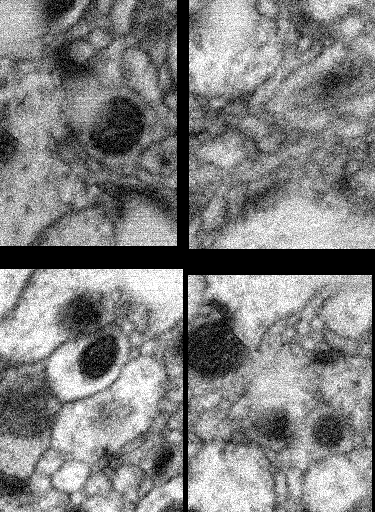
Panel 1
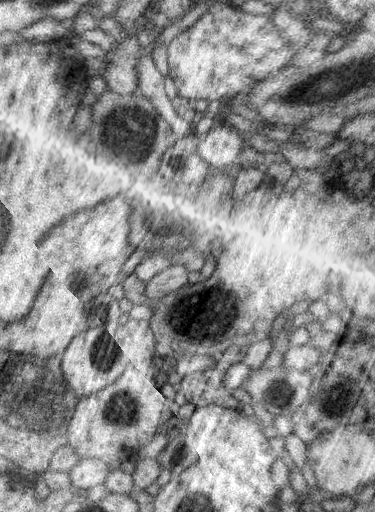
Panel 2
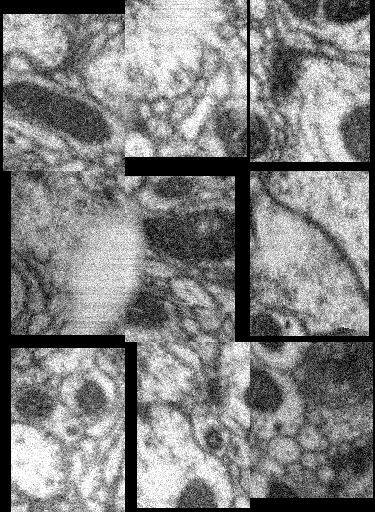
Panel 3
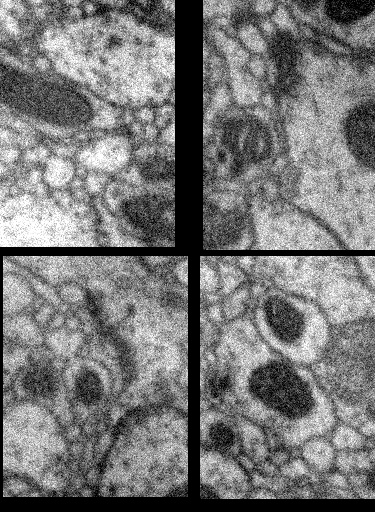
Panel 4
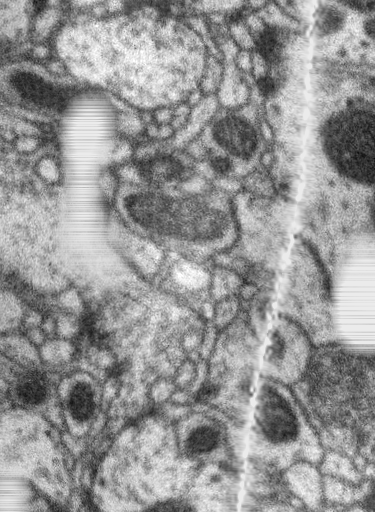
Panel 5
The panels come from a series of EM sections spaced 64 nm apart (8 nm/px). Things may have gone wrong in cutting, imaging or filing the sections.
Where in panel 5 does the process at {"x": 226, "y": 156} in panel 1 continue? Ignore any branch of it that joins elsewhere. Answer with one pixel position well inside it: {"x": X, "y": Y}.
{"x": 110, "y": 153}

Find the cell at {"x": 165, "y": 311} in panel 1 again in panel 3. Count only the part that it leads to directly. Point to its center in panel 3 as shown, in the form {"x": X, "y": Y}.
{"x": 186, "y": 291}

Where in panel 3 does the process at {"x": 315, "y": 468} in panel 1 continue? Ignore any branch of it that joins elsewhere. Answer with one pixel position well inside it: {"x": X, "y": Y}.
{"x": 19, "y": 456}

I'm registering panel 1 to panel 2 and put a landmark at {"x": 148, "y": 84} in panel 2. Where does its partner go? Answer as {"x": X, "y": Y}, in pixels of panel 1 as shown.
{"x": 139, "y": 78}

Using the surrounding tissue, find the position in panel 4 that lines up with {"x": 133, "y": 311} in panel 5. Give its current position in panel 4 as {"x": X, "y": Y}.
{"x": 133, "y": 308}

